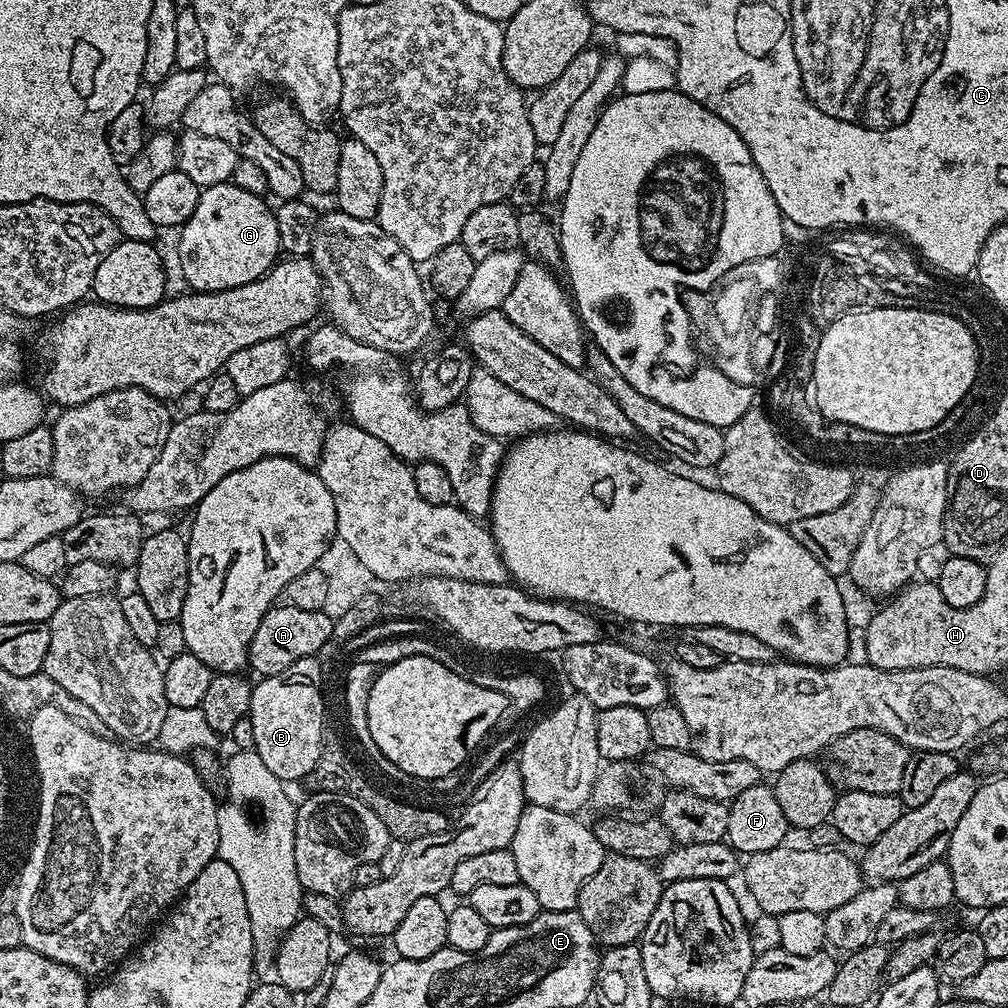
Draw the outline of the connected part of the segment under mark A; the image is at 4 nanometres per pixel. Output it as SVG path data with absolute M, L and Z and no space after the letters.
M280 604L274 606L258 622L258 630L254 630L254 638L250 642L247 667L257 672L257 677L282 674L286 666L294 666L307 656L316 656L325 642L332 639L333 617L327 611L294 610L294 606Z

